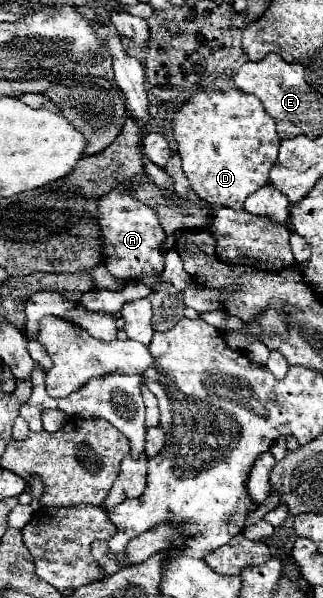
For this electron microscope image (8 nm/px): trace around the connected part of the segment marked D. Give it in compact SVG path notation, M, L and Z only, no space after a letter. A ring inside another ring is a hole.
M241 90L197 92L173 116L173 134L177 140L177 154L183 162L183 172L199 198L215 208L227 206L235 210L241 210L245 198L269 182L269 170L277 162L277 150L281 144L275 132L275 120L265 112L263 104L255 96Z

